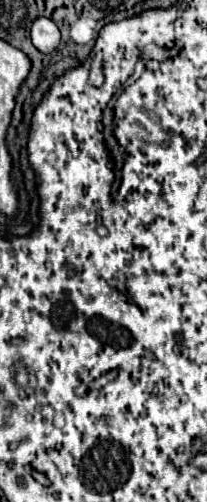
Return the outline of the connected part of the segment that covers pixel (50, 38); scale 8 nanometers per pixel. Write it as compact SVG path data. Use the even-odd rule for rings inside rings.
M38 17L36 21L32 21L30 39L38 51L52 53L60 45L60 31L52 19Z

